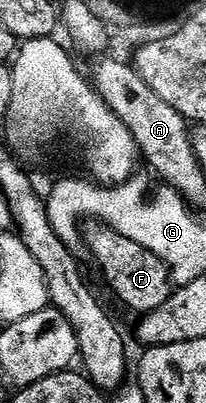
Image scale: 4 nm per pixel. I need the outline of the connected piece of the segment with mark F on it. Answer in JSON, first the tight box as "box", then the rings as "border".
{"box":[81,219,176,317],"border":[[[87,219],[81,224],[81,242],[86,242],[98,271],[102,274],[104,282],[110,286],[110,291],[130,311],[135,311],[135,316],[141,317],[152,313],[152,309],[160,309],[164,301],[173,295],[176,284],[170,278],[170,271],[166,263],[156,257],[144,245],[124,237],[115,227],[102,223],[98,219]]]}

